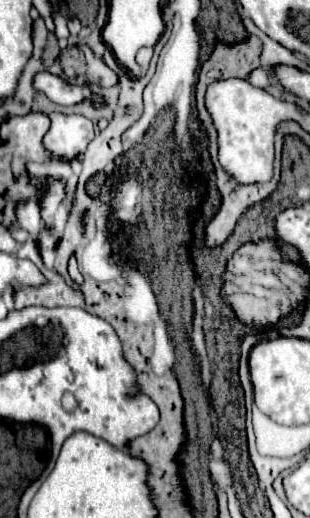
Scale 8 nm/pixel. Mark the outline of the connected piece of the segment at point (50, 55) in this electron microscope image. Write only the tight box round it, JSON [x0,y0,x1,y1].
[41,32,61,68]

